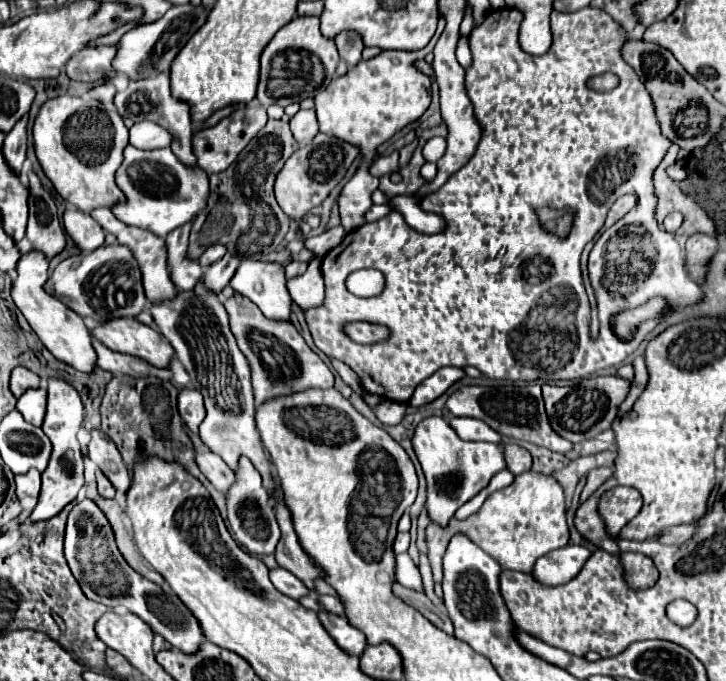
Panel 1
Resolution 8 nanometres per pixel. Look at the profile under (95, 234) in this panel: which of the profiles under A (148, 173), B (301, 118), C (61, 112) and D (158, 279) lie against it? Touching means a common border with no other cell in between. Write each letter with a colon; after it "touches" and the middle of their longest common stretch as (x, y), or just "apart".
A: apart
B: apart
C: touches (78, 209)
D: touches (98, 223)

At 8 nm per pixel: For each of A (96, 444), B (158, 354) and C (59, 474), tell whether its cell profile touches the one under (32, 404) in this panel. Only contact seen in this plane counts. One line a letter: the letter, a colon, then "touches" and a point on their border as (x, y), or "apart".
A: apart
B: apart
C: touches (46, 405)

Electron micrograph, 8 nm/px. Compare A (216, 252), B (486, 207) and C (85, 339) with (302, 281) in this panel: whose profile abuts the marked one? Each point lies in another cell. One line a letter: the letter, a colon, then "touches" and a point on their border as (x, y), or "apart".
A: apart
B: touches (324, 288)
C: apart

